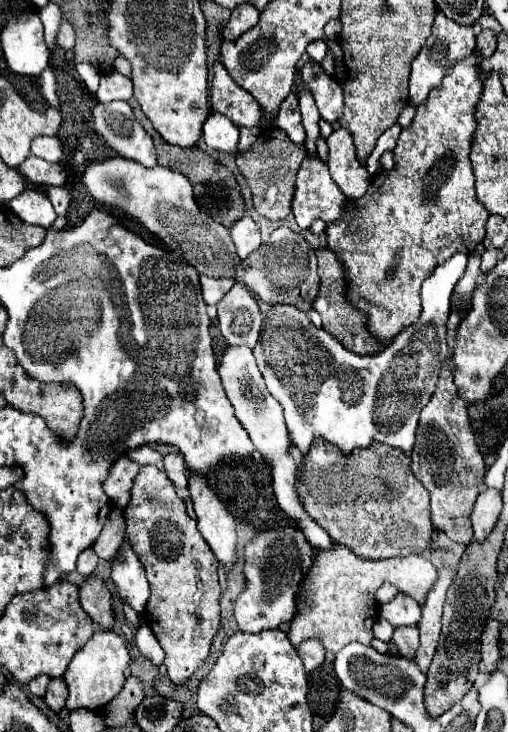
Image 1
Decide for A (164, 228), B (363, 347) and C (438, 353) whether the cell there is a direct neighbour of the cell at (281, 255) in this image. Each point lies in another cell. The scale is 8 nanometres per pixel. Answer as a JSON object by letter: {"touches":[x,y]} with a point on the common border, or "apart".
{"A":{"touches":[236,268]},"B":{"touches":[318,278]},"C":{"touches":[297,307]}}

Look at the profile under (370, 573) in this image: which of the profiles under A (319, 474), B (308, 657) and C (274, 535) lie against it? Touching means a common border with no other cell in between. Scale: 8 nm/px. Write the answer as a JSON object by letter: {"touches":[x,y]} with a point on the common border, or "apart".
{"A":{"touches":[376,559]},"B":{"touches":[314,639]},"C":{"touches":[299,585]}}

